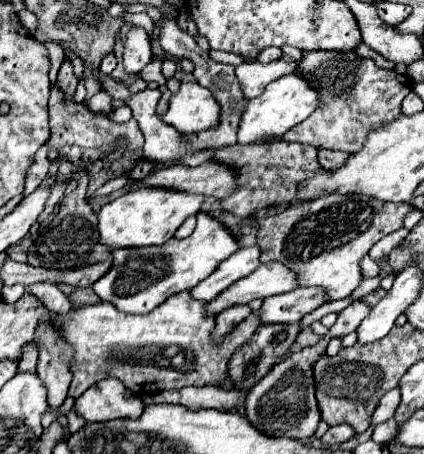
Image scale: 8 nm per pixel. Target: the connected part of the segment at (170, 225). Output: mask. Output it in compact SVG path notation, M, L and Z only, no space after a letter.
M138 189L134 193L124 193L122 197L106 203L98 213L98 233L100 243L104 243L110 251L126 249L126 247L150 247L164 245L174 237L176 229L190 217L196 215L204 195L180 193L174 189Z

